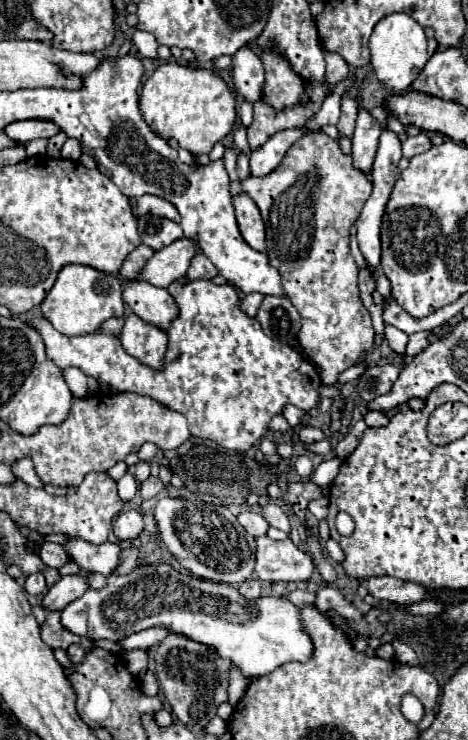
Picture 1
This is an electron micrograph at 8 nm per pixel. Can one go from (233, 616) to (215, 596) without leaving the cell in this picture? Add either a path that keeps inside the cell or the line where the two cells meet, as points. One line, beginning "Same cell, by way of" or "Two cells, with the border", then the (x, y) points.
Same cell, by way of (231, 616)

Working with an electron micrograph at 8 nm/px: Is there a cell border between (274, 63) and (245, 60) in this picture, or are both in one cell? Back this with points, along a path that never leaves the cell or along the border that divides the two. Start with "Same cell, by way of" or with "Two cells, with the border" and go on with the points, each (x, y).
Two cells, with the border (249, 45), (256, 52), (256, 55), (260, 56), (260, 59), (263, 61), (264, 64), (266, 78), (262, 91), (262, 99)

